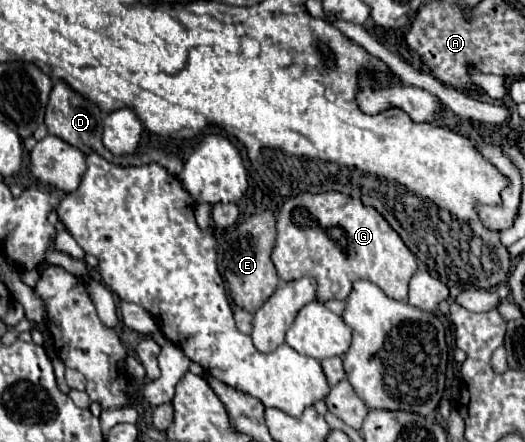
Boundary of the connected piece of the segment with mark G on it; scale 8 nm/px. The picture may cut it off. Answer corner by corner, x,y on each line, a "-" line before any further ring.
339,192
325,194
299,194
287,198
281,212
277,214
277,244
271,254
271,260
277,268
277,274
283,282
291,282
295,278
315,278
317,284
317,300
347,300
351,294
351,286
357,280
375,282
389,298
399,302
407,302
407,288
411,276
417,272
417,260
403,244
399,234
387,224
383,216
379,216
371,206
363,206
355,198
347,198

